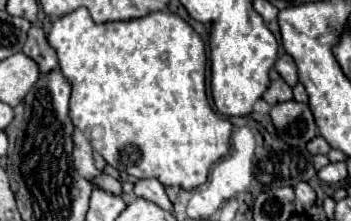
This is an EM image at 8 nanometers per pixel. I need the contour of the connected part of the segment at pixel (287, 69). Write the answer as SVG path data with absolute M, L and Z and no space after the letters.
M283 54L283 56L277 58L277 62L275 62L275 70L283 76L283 80L285 80L289 86L295 86L295 84L299 82L295 62L293 62L293 58L291 58L289 54Z

